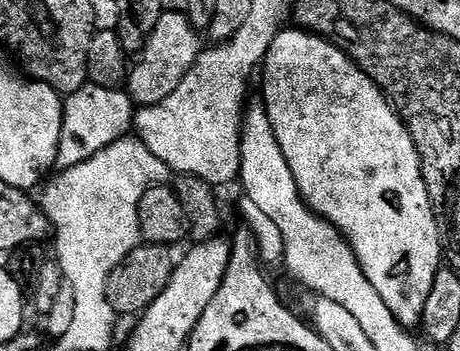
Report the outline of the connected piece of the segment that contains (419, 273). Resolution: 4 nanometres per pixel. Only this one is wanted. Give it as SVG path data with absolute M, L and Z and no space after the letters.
M280 30L276 32L276 40L271 43L270 50L266 53L262 63L264 70L264 97L262 103L268 112L270 126L274 126L274 138L290 166L290 174L294 174L294 182L298 186L300 196L308 205L309 210L321 216L326 222L335 226L341 234L348 239L348 245L354 250L362 272L366 278L370 278L370 286L378 290L386 306L390 306L390 312L398 318L400 324L412 330L423 321L426 298L430 298L430 288L434 286L434 280L440 273L442 267L442 237L440 227L436 221L436 212L432 209L430 194L426 190L426 182L422 178L420 169L420 155L414 146L414 142L408 133L408 125L401 120L396 109L388 103L380 87L372 81L372 77L367 76L353 60L348 57L347 52L342 48L337 48L330 40L325 40L323 36L317 36L311 32L295 30Z

